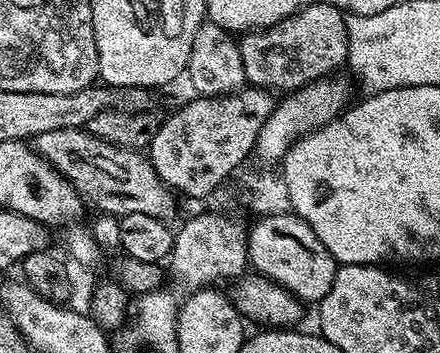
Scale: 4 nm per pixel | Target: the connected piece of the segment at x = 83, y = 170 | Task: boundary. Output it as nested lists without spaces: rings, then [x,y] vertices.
[[[83,127],[38,133],[38,137],[34,140],[34,150],[80,194],[85,204],[92,206],[93,203],[97,207],[97,212],[117,217],[130,213],[146,213],[155,219],[164,219],[172,211],[173,192],[160,180],[158,173],[154,173],[154,165],[147,154],[118,145],[110,145],[94,137]]]

